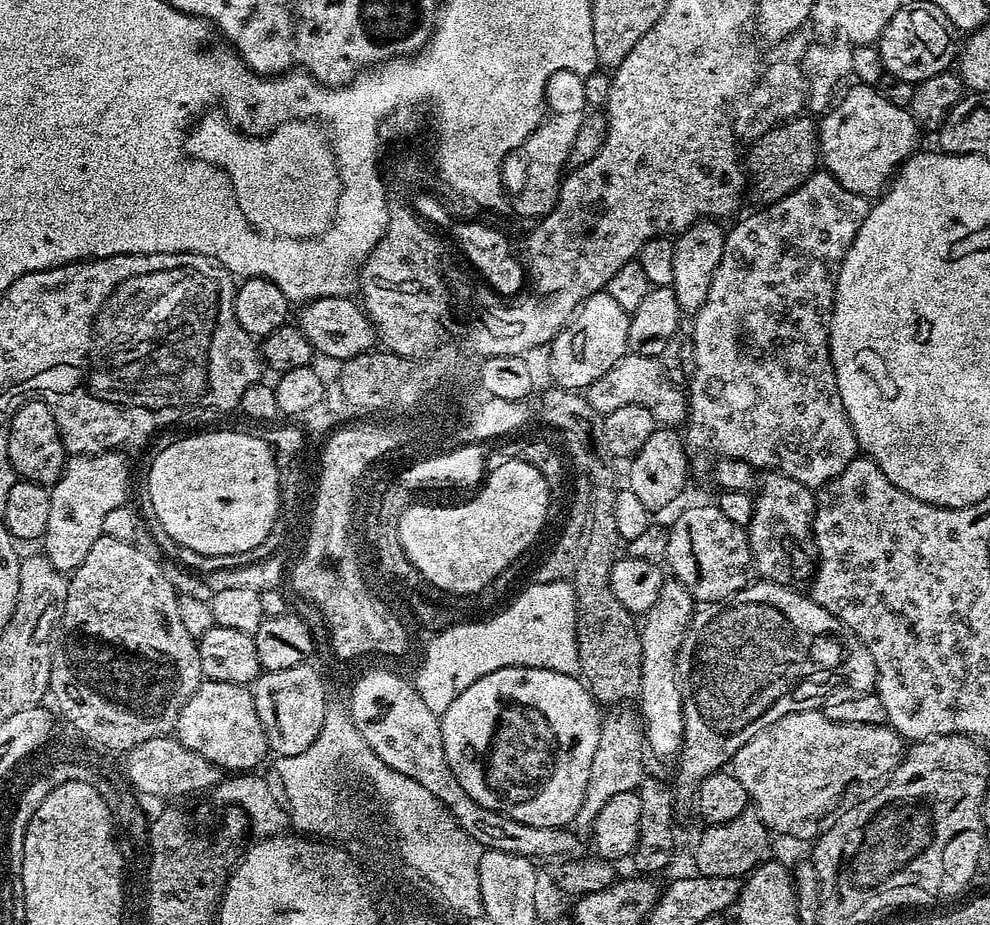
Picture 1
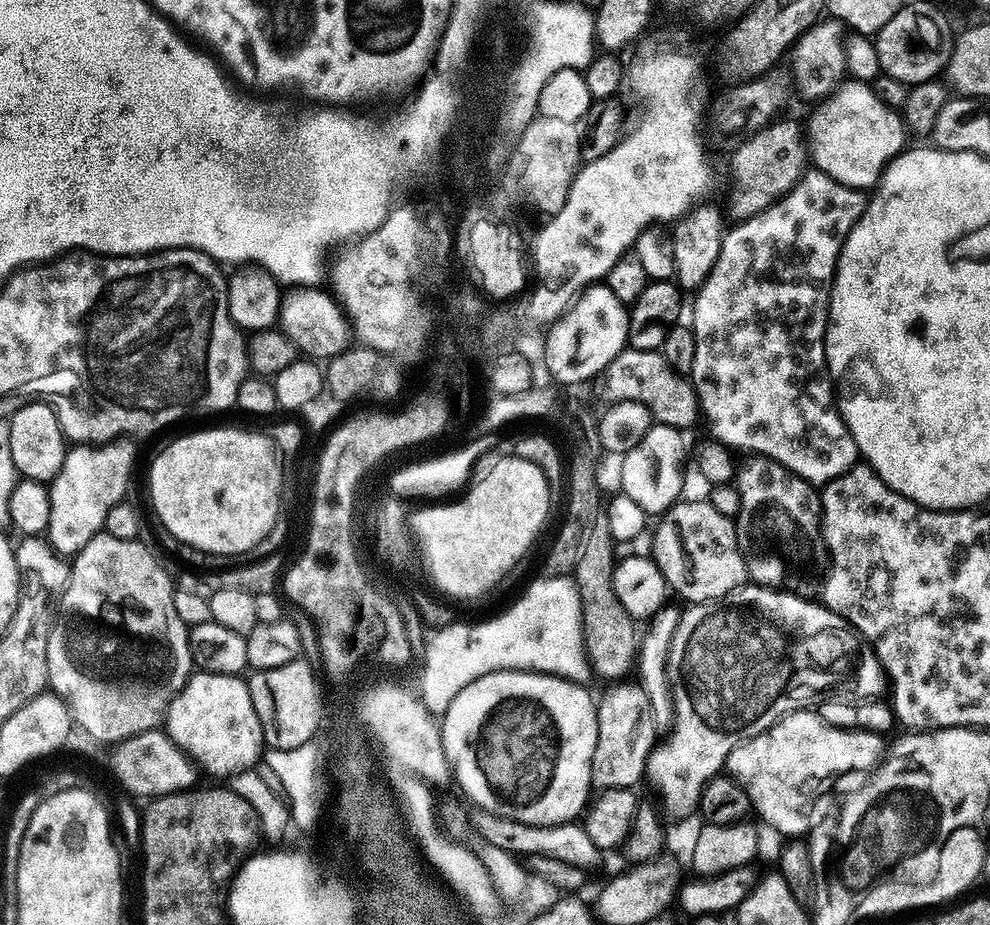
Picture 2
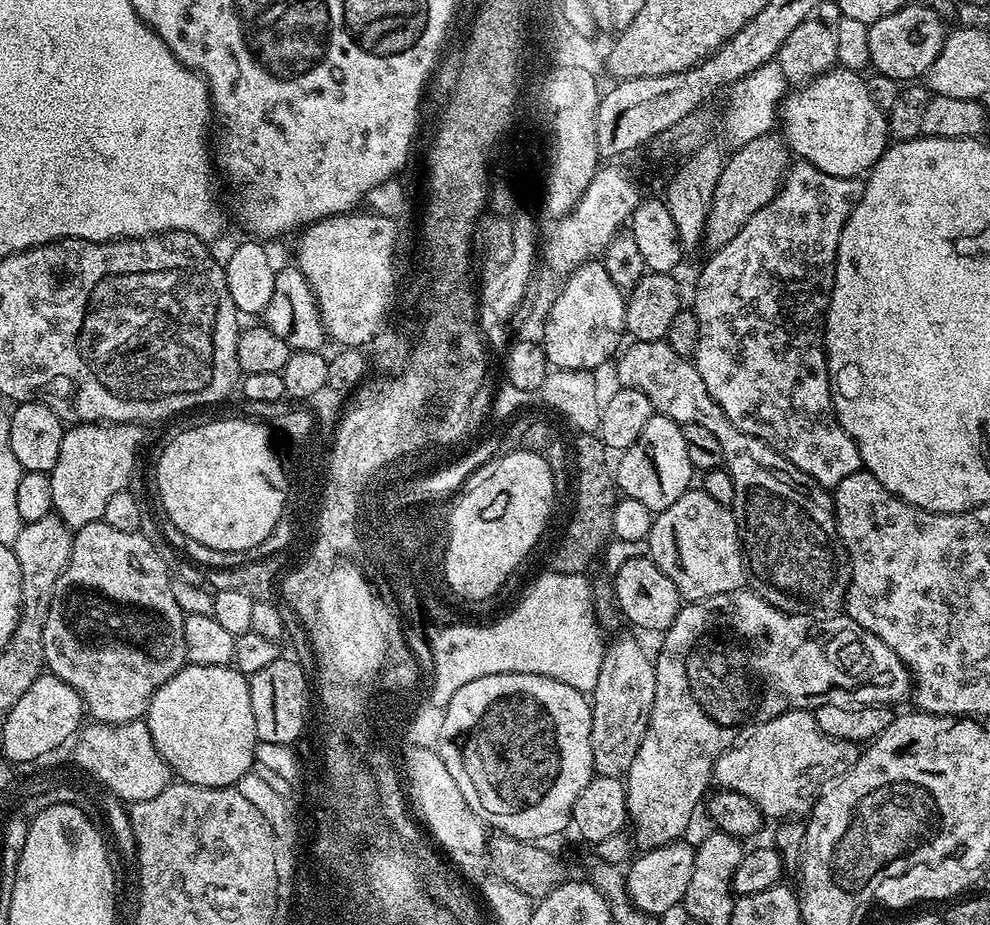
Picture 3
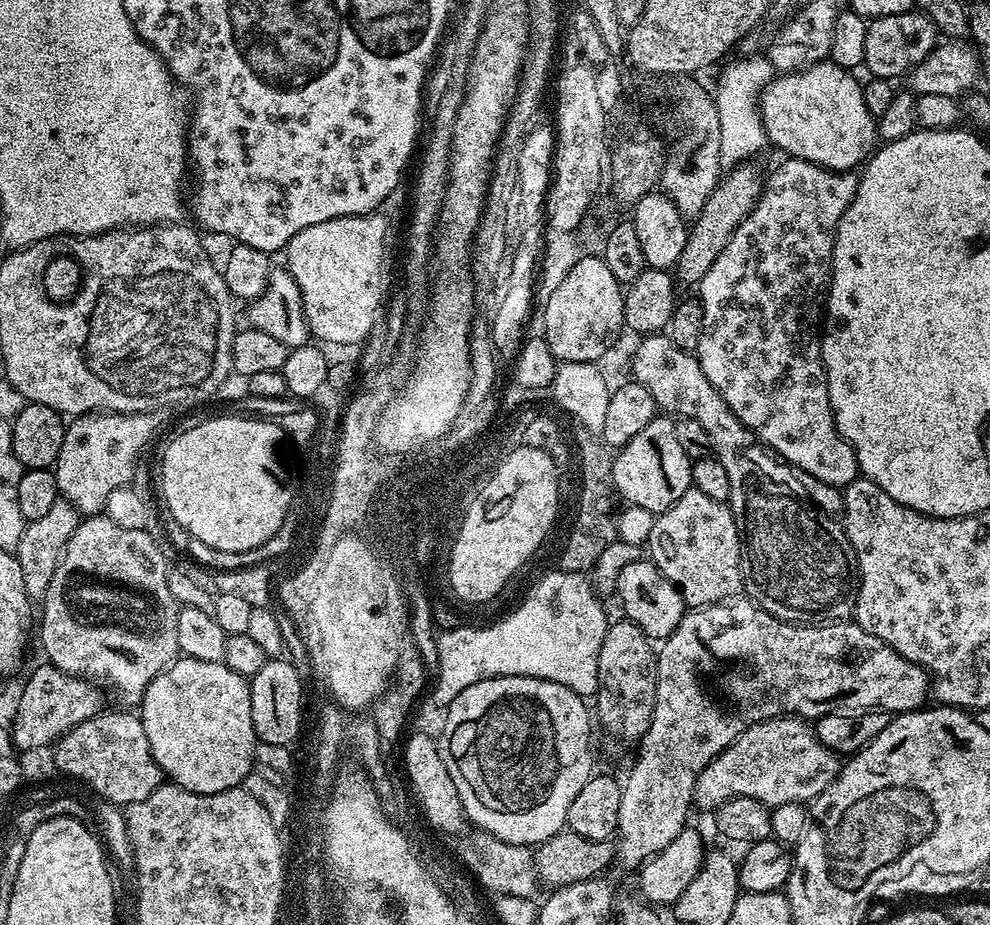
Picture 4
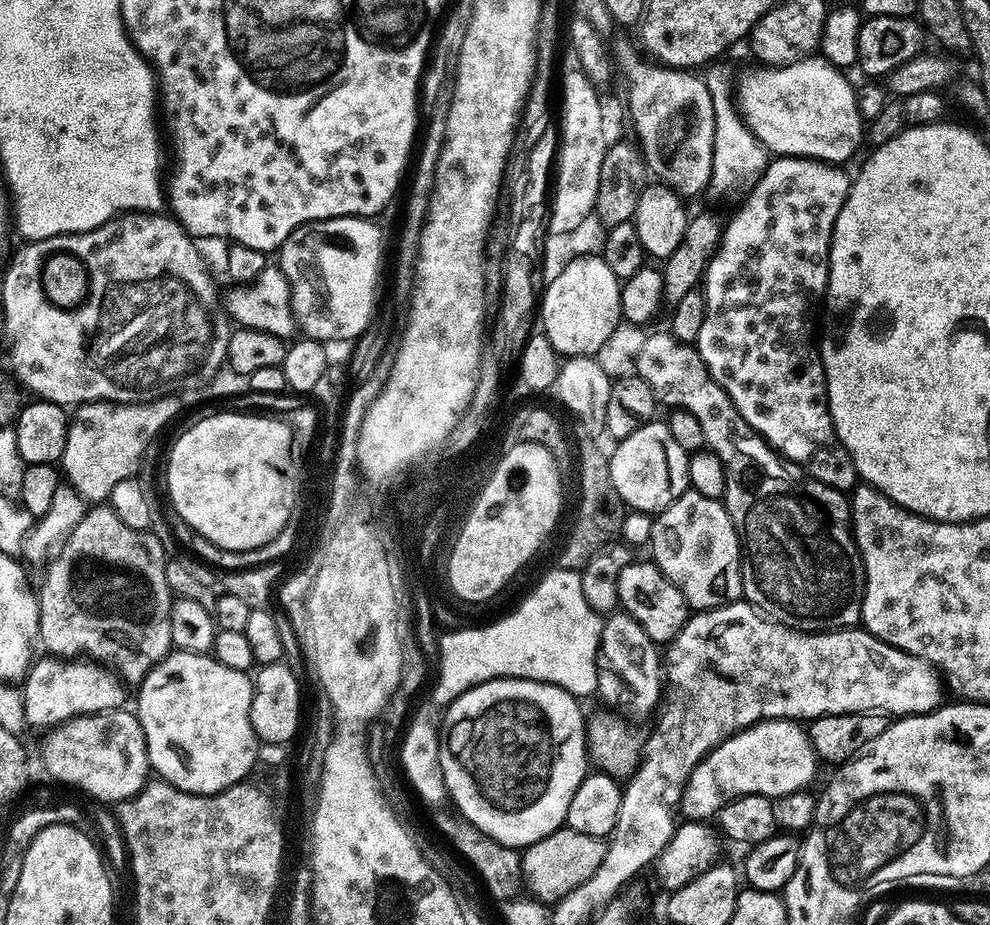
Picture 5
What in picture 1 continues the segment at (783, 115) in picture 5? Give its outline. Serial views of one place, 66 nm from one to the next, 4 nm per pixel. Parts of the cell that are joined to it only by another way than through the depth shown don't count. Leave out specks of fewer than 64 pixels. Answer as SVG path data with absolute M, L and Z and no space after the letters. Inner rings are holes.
M861 83L855 87L839 97L837 108L829 107L819 117L820 160L846 190L872 198L883 193L900 165L913 155L918 129L911 112L894 106L894 102L886 102L883 91Z

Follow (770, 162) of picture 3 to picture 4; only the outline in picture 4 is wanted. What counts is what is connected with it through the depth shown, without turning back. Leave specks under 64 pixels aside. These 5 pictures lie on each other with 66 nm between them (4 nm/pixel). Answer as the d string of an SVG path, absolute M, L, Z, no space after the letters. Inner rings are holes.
M752 162L745 163L721 178L710 194L710 198L706 198L706 206L702 206L700 213L691 221L686 247L682 249L682 254L674 269L675 279L679 283L681 280L684 284L699 285L706 270L710 270L710 266L714 266L718 254L724 252L726 242L730 242L734 230L748 217L757 201L760 200L760 194L764 190L765 177L760 176L759 170L754 165L755 163Z

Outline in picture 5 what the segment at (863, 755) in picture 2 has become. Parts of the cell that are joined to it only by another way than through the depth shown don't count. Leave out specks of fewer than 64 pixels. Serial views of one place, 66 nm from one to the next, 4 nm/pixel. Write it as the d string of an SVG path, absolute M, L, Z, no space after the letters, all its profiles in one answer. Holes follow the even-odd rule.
M762 720L759 724L751 724L749 728L741 728L738 732L733 732L727 738L721 740L720 744L714 751L709 752L704 759L700 760L694 766L694 770L689 774L688 781L684 787L684 793L678 805L679 815L684 815L683 819L688 822L704 822L709 818L715 817L722 806L726 806L732 800L737 800L739 796L767 796L769 798L779 798L789 796L791 792L798 792L809 787L808 783L816 776L816 764L818 757L812 748L812 743L808 737L807 731L795 720Z

